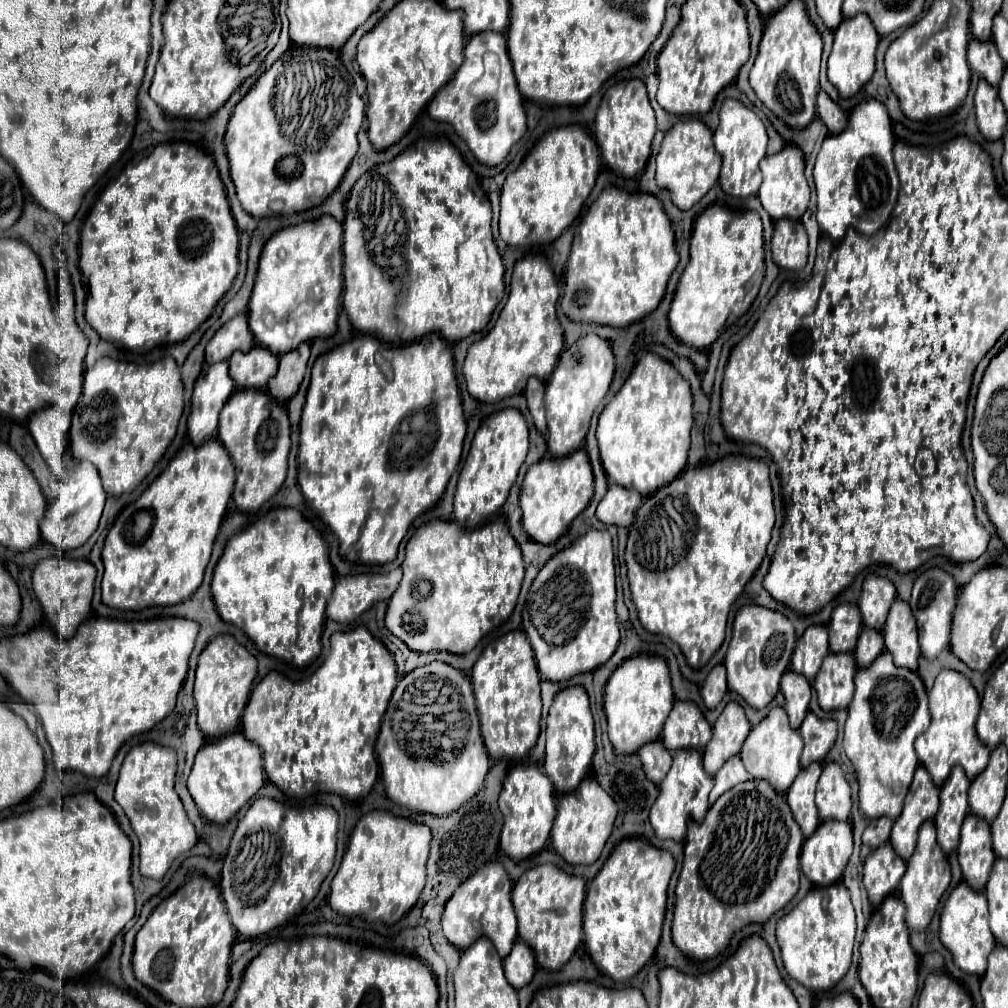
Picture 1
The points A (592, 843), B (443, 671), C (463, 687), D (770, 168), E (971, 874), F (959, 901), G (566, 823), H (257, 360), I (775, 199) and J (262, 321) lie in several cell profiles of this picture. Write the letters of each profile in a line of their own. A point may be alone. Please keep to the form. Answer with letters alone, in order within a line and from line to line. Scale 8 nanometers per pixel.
A G
B C
D I
E
F
H
J

